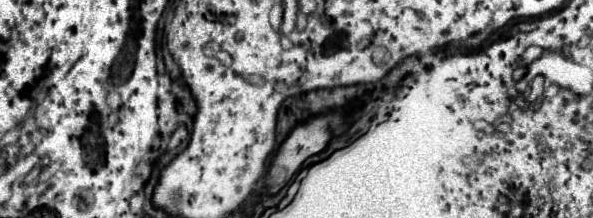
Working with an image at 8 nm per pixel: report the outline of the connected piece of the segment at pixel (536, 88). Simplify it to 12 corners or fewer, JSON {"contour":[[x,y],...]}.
{"contour":[[544,77],[530,85],[526,102],[534,102],[544,93]]}

